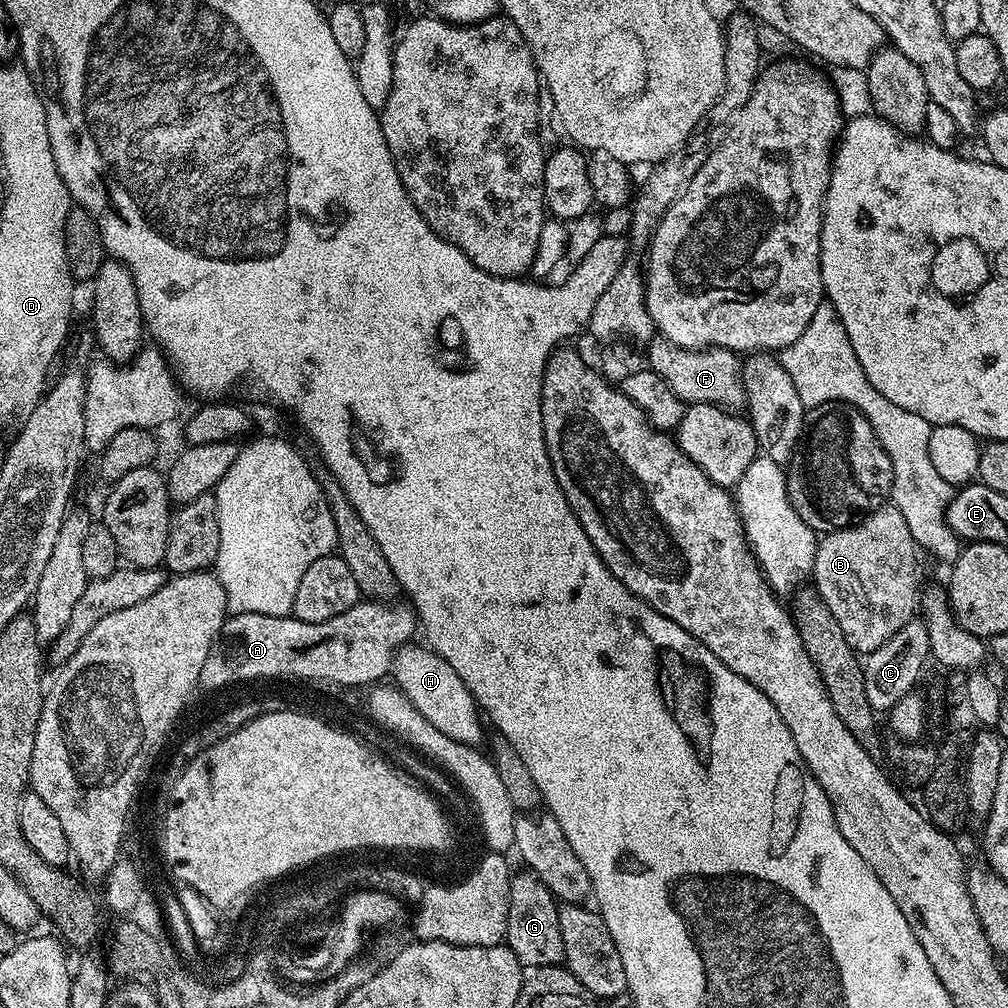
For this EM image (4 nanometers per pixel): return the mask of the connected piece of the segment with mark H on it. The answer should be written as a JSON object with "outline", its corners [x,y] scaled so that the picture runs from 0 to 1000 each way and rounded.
{"outline":[[[429,646],[428,649],[421,649],[421,655],[407,659],[407,663],[397,655],[395,667],[388,667],[387,671],[392,681],[401,687],[416,708],[419,708],[432,723],[438,725],[452,736],[469,740],[479,739],[481,715],[478,713],[477,703],[462,677],[454,673],[450,661],[446,661],[442,653]]]}

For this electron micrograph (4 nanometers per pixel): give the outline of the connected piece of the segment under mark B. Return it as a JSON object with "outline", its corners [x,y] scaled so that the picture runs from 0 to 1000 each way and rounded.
{"outline":[[[884,498],[868,504],[839,524],[818,528],[813,533],[805,574],[810,588],[816,593],[819,601],[823,601],[823,609],[831,613],[831,621],[835,621],[835,629],[839,629],[839,637],[843,637],[851,649],[871,645],[910,610],[909,548],[911,541],[903,530],[903,522],[899,522],[895,510]]]}

